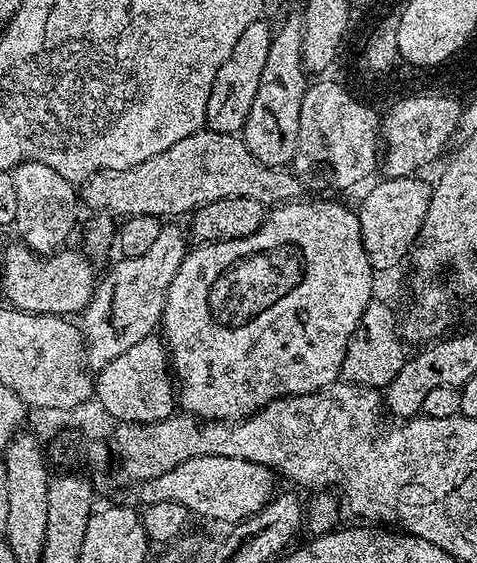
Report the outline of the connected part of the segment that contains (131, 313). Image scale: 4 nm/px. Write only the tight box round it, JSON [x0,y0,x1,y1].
[81,223,189,370]

